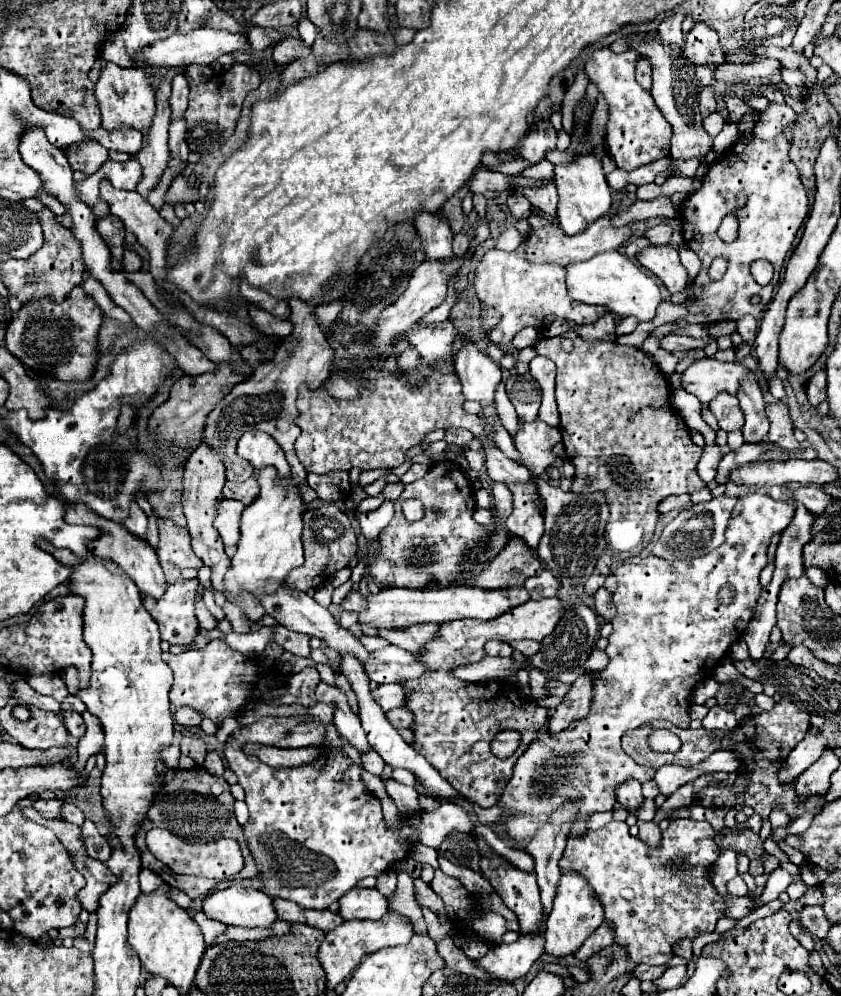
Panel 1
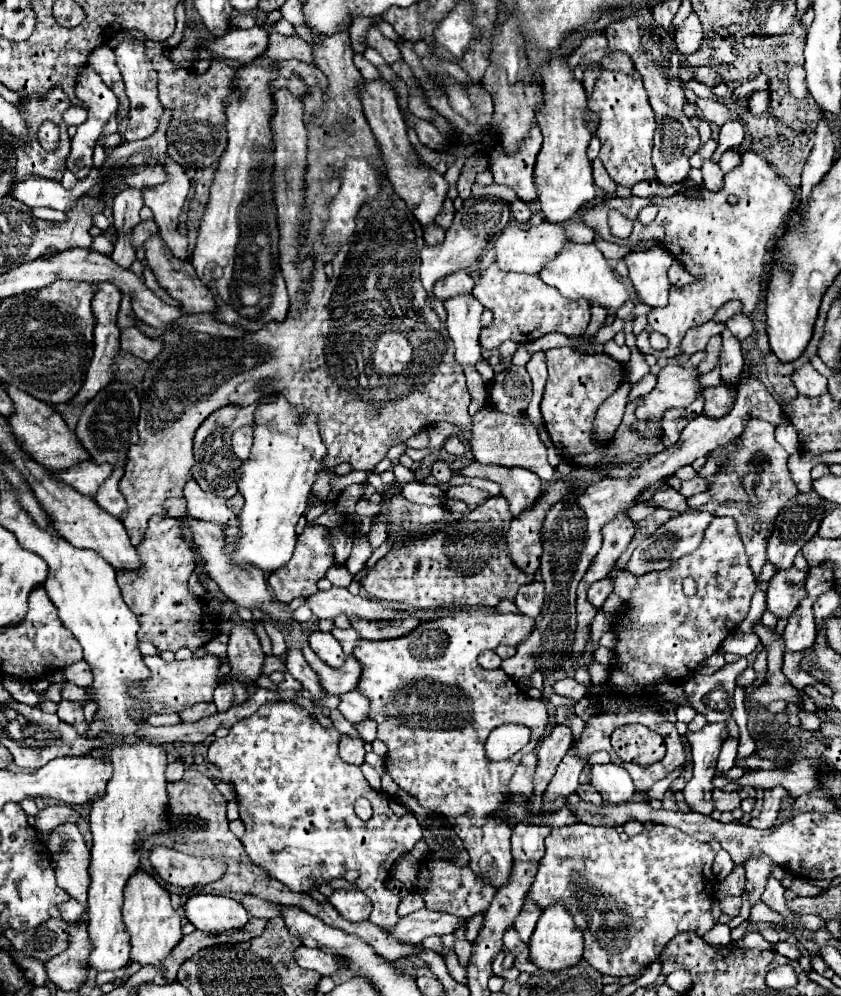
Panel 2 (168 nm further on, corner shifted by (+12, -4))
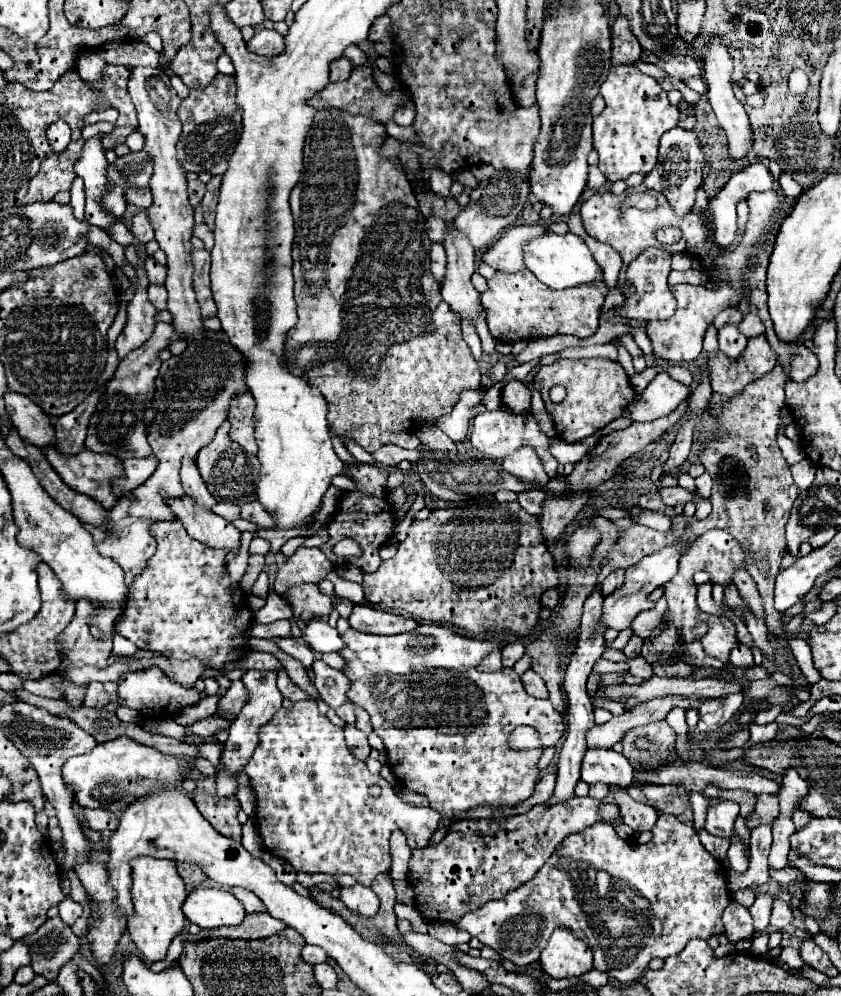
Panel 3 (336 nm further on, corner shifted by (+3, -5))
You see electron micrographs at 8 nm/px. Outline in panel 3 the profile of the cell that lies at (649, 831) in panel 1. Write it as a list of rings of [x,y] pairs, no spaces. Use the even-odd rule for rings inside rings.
[[[611,787],[611,793],[617,801],[617,807],[623,815],[625,825],[629,825],[633,831],[639,831],[639,833],[653,829],[653,825],[657,821],[657,811],[653,807],[633,801],[625,789],[613,789]]]

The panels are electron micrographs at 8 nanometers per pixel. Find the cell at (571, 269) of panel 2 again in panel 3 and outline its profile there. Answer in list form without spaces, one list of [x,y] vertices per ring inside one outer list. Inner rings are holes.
[[[549,231],[545,237],[539,237],[537,241],[529,243],[525,247],[525,265],[533,275],[539,277],[541,283],[545,283],[551,289],[567,289],[567,287],[577,287],[577,285],[589,285],[589,283],[595,283],[603,273],[601,265],[591,255],[583,237],[579,237],[575,233],[557,235],[557,233]]]

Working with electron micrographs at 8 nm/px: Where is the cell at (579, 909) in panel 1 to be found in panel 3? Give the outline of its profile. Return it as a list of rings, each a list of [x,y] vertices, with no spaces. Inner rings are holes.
[[[557,927],[541,951],[541,967],[553,979],[579,977],[593,969],[593,953],[569,929]]]

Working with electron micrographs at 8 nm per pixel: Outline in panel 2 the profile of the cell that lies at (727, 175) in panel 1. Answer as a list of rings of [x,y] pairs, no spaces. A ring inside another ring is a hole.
[[[756,152],[742,154],[742,164],[724,176],[724,188],[720,192],[710,192],[704,188],[688,188],[684,194],[674,196],[654,196],[642,198],[610,198],[600,202],[586,212],[582,212],[582,222],[600,234],[604,240],[614,244],[626,244],[630,248],[640,246],[640,242],[656,242],[674,258],[678,258],[692,276],[700,276],[700,280],[682,286],[670,288],[670,302],[666,308],[656,308],[648,314],[648,326],[644,332],[636,336],[636,344],[644,354],[654,354],[656,358],[674,358],[680,352],[680,340],[684,334],[708,322],[716,310],[728,300],[740,300],[744,306],[744,314],[750,316],[754,306],[762,296],[762,280],[766,276],[768,254],[778,238],[778,230],[786,224],[794,204],[794,192],[790,186],[774,172],[774,168]],[[736,194],[738,202],[728,204],[726,196]],[[656,203],[660,212],[652,224],[640,224],[638,212],[644,206]],[[616,208],[626,218],[634,222],[634,230],[626,240],[614,238],[608,228],[608,210]],[[650,332],[662,332],[668,336],[670,346],[662,352],[656,352],[648,344]]]

